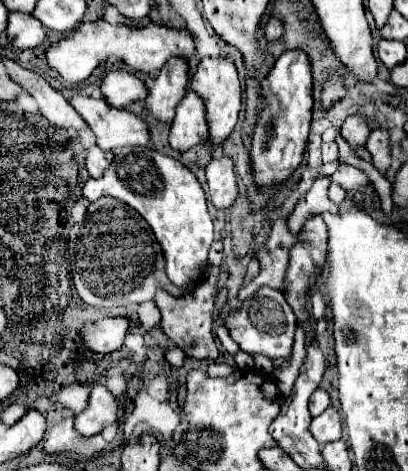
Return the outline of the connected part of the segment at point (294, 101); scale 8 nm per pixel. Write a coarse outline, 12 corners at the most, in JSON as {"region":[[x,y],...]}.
{"region":[[307,53],[261,81],[251,169],[259,187],[299,167],[313,111]]}

